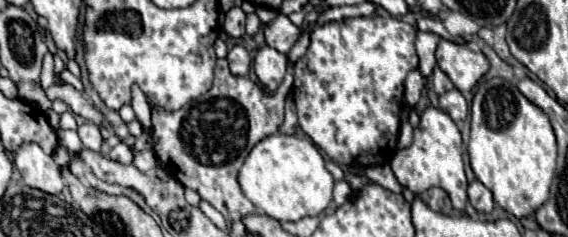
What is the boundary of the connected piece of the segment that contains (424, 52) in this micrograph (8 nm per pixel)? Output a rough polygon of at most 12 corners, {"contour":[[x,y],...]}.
{"contour":[[417,31],[419,71],[427,81],[435,67],[439,35]]}

